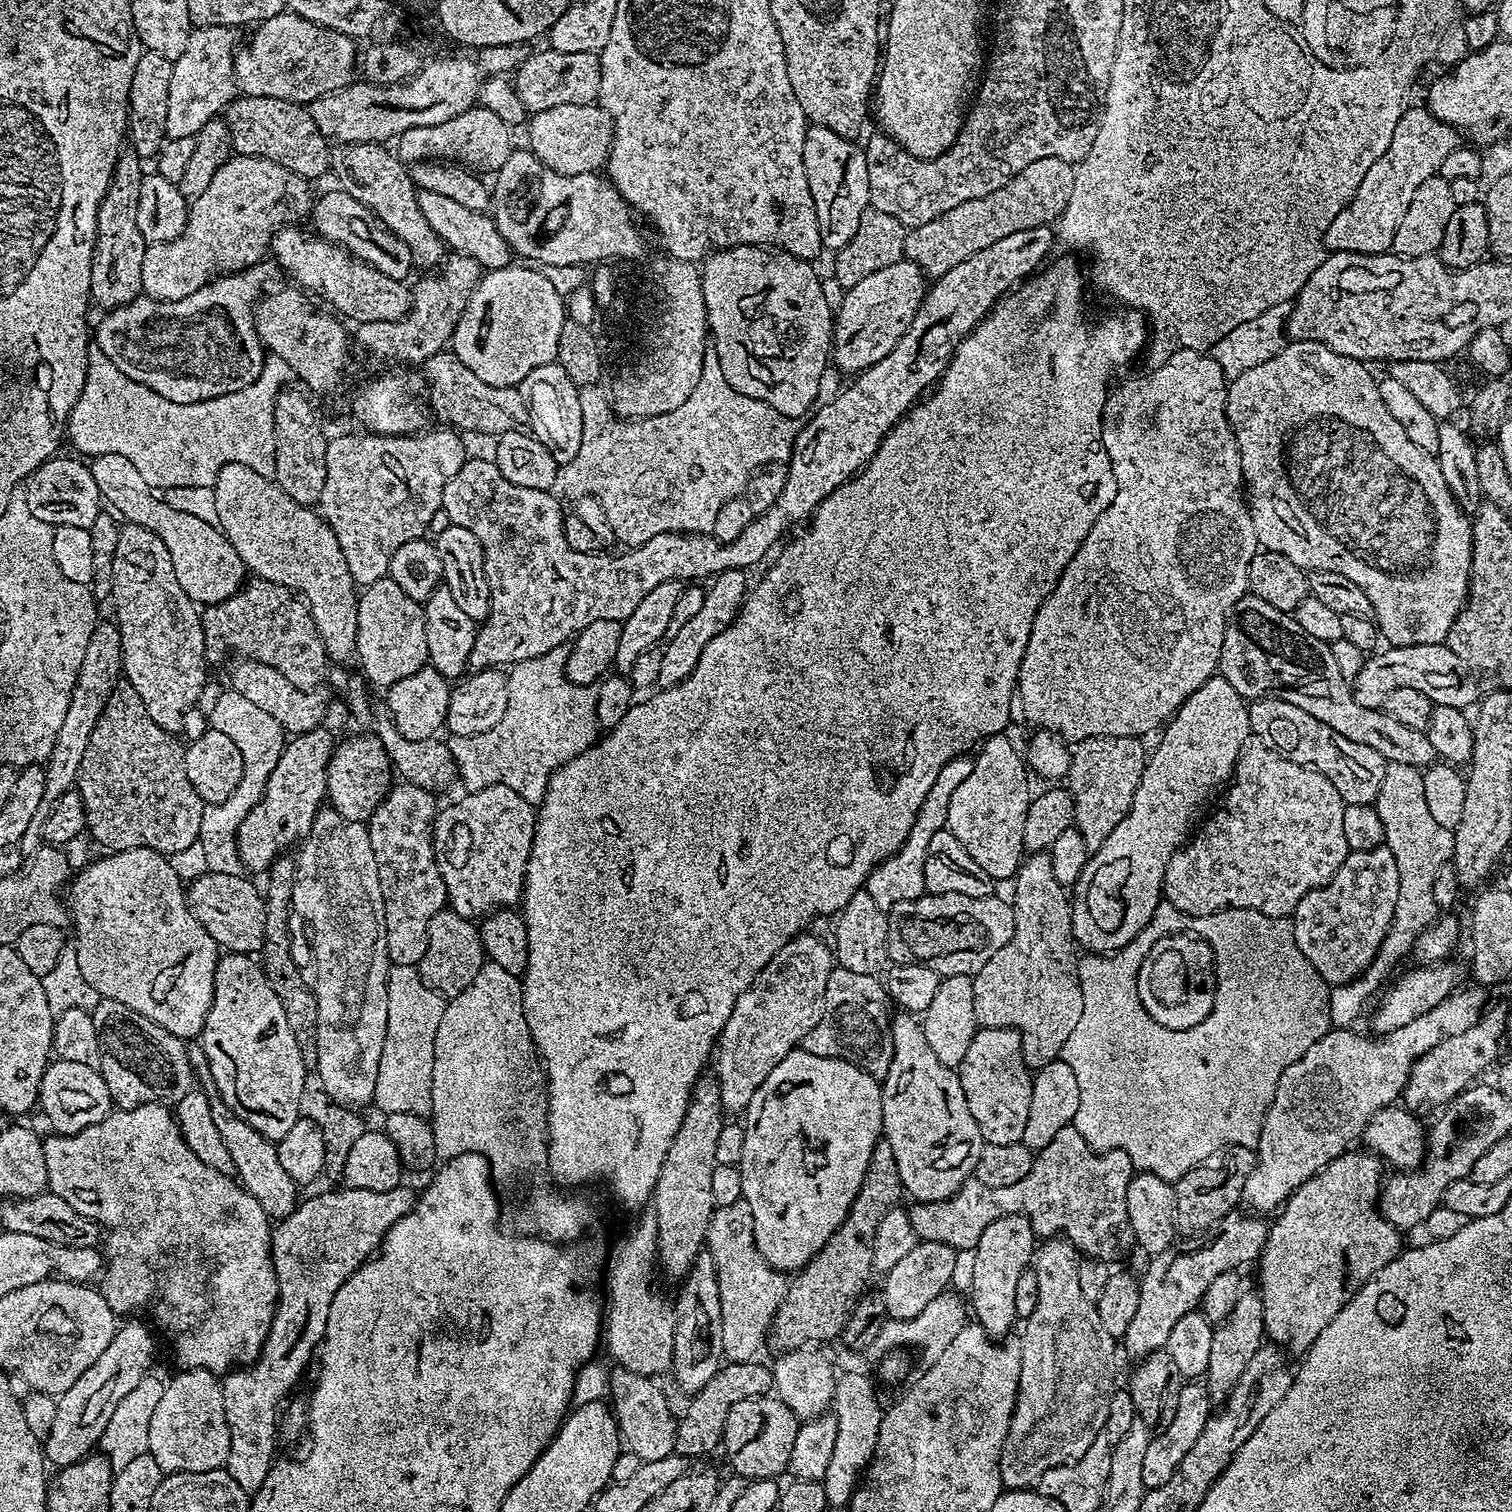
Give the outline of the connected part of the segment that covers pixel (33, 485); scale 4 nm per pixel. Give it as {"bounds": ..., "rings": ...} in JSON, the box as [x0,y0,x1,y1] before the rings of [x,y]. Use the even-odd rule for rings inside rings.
{"bounds":[22,454,102,529],"rings":[[[57,454],[47,460],[38,470],[34,470],[22,488],[26,506],[30,506],[30,514],[42,522],[53,526],[82,526],[91,529],[94,518],[102,511],[102,497],[98,490],[98,482],[94,482],[91,467],[83,459],[71,460],[65,454]]]}

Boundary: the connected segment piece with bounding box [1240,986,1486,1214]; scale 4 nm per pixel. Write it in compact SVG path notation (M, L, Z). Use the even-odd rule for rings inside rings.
M1480 986L1468 987L1454 990L1445 1000L1438 1002L1434 1010L1426 1010L1426 1014L1414 1018L1414 1022L1406 1022L1406 1026L1398 1026L1398 1030L1385 1032L1375 1038L1371 1035L1359 1036L1351 1027L1332 1028L1322 1038L1318 1038L1318 1042L1314 1042L1314 1046L1310 1046L1310 1050L1306 1050L1298 1062L1294 1062L1294 1066L1286 1066L1264 1116L1260 1141L1254 1149L1257 1164L1254 1170L1250 1170L1246 1186L1242 1186L1240 1200L1249 1213L1275 1213L1298 1186L1305 1184L1311 1176L1317 1176L1331 1160L1344 1153L1351 1145L1348 1144L1351 1140L1359 1141L1370 1118L1378 1114L1378 1110L1393 1107L1403 1097L1408 1075L1424 1054L1434 1050L1438 1042L1454 1038L1454 1034L1466 1034L1470 1026L1479 1022L1486 1011L1486 992Z

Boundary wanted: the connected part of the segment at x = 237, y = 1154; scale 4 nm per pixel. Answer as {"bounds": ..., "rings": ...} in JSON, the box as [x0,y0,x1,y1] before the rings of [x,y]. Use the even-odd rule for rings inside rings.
{"bounds":[212,1098,298,1221],"rings":[[[216,1098],[212,1100],[212,1113],[214,1114],[214,1126],[218,1126],[218,1134],[222,1134],[222,1142],[226,1142],[226,1148],[232,1155],[232,1164],[239,1183],[245,1190],[266,1210],[266,1214],[273,1221],[285,1220],[298,1203],[298,1186],[292,1180],[290,1174],[286,1174],[282,1162],[278,1162],[276,1144],[267,1140],[254,1126],[242,1122],[226,1106],[226,1102]],[[240,1175],[240,1176],[239,1176]]]}

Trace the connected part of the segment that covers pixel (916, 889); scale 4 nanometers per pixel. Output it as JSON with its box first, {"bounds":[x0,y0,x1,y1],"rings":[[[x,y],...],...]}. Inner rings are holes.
{"bounds":[866,754,973,910],"rings":[[[965,754],[955,756],[942,770],[938,770],[938,778],[934,778],[934,786],[926,794],[926,802],[922,802],[922,810],[914,818],[914,826],[910,826],[910,834],[906,834],[906,842],[893,856],[877,864],[876,869],[869,874],[866,881],[866,890],[874,903],[885,910],[898,906],[898,902],[910,902],[925,895],[926,886],[926,849],[930,846],[930,838],[934,834],[945,831],[950,810],[950,797],[958,785],[964,781],[972,769],[973,757]]]}

